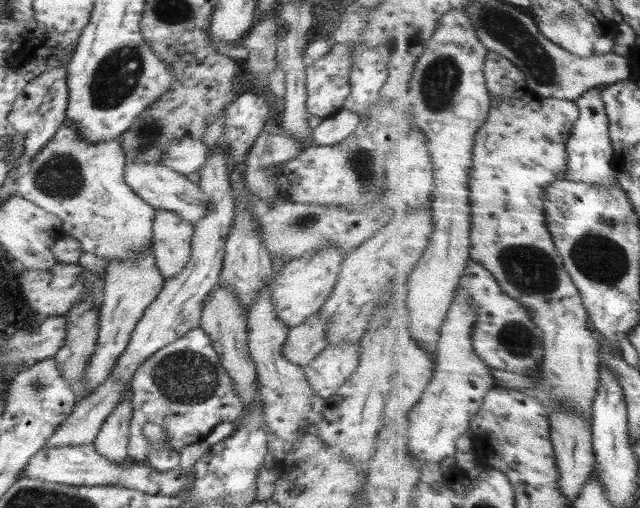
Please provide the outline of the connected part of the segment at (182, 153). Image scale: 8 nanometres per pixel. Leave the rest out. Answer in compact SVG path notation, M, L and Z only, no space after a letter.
M189 137L175 139L167 145L165 153L161 155L160 163L168 166L179 174L199 172L209 156L207 146L202 141L193 141Z

